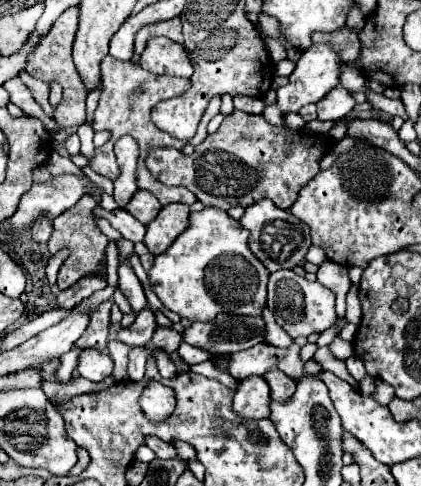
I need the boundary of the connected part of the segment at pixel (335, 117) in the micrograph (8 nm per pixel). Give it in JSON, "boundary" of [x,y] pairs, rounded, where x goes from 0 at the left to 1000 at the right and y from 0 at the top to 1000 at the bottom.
{"boundary":[[[796,179],[767,208],[753,212],[753,245],[758,249],[805,249],[843,220],[843,204],[824,183]]]}

